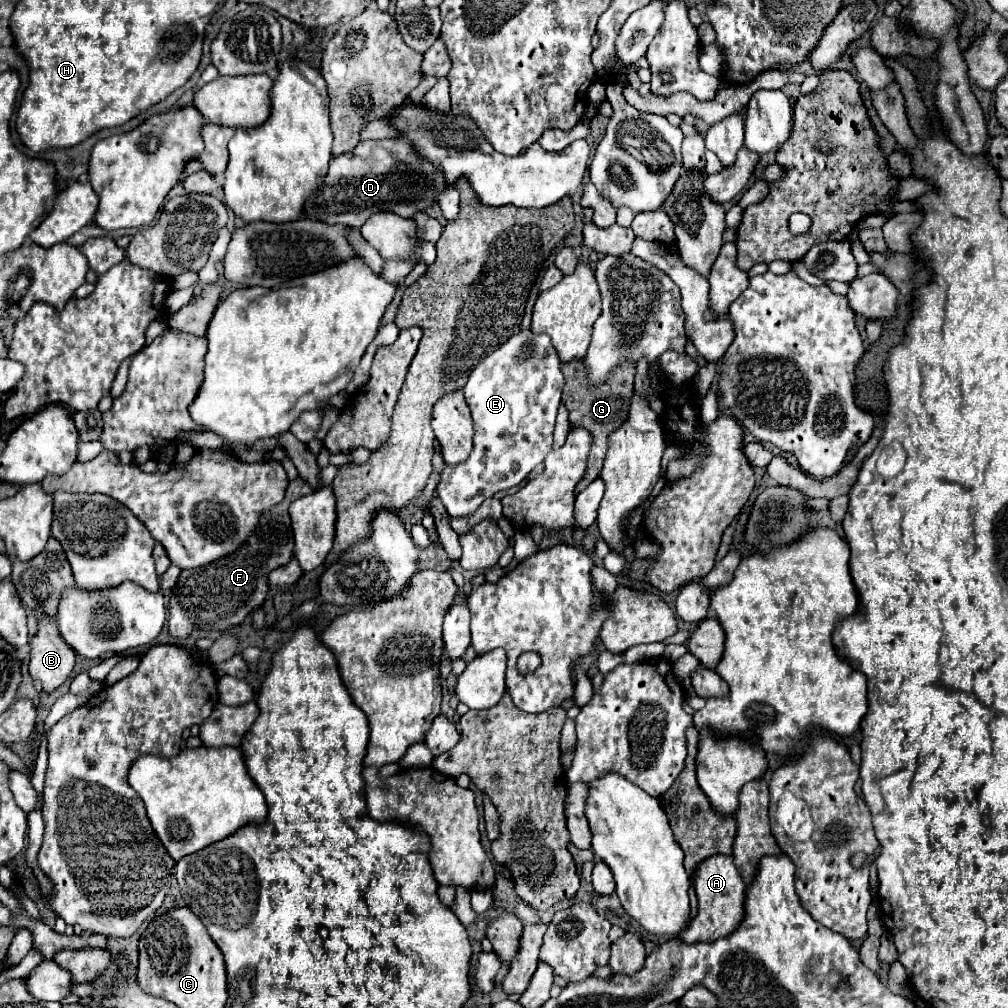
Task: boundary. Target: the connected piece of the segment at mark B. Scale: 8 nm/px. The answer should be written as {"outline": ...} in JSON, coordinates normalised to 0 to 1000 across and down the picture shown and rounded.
{"outline":[[[42,611],[36,631],[30,633],[30,671],[50,688],[71,669],[73,659],[75,647],[60,631],[56,615]]]}

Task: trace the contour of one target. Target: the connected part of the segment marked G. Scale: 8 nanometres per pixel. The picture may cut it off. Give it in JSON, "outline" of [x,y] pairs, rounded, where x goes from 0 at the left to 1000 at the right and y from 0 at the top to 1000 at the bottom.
{"outline":[[[565,357],[558,361],[558,369],[562,375],[562,383],[558,389],[558,399],[563,407],[563,415],[565,421],[571,423],[575,421],[575,425],[581,425],[587,431],[587,446],[583,452],[583,464],[579,470],[579,476],[575,476],[571,490],[577,488],[585,478],[591,476],[591,472],[595,470],[601,446],[603,446],[603,433],[605,429],[609,429],[623,413],[623,405],[625,405],[625,391],[627,391],[627,381],[629,381],[629,371],[631,371],[631,361],[613,361],[603,377],[599,381],[593,383],[585,383],[583,381],[583,373],[581,373],[581,365],[579,365],[579,357]]]}

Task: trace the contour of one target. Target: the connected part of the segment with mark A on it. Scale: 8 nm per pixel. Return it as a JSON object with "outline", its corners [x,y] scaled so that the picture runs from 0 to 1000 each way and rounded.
{"outline":[[[710,847],[710,849],[702,849],[702,853],[696,853],[687,867],[687,877],[692,889],[692,907],[685,913],[683,923],[675,925],[673,931],[681,937],[690,937],[690,935],[708,935],[728,925],[738,909],[740,877],[736,875],[736,869],[732,867],[726,855],[726,849]]]}

